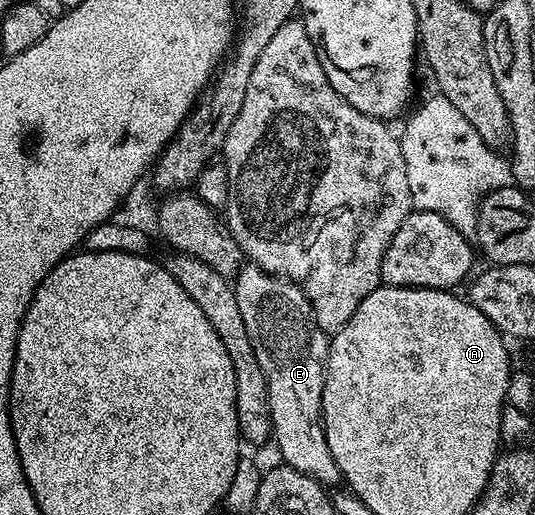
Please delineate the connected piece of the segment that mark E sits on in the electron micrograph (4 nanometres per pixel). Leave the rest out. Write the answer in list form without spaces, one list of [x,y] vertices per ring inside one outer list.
[[[245,265],[235,276],[233,292],[239,301],[247,337],[251,337],[251,349],[255,349],[255,358],[259,360],[259,369],[263,369],[263,377],[267,377],[273,422],[271,439],[274,444],[277,442],[277,447],[285,458],[282,459],[284,466],[294,467],[299,473],[311,476],[316,483],[322,485],[340,484],[341,470],[339,465],[335,465],[335,457],[331,457],[331,449],[327,449],[325,422],[321,420],[321,398],[325,384],[325,362],[329,359],[330,336],[317,327],[309,299],[303,289],[290,279],[268,275],[261,267]]]

